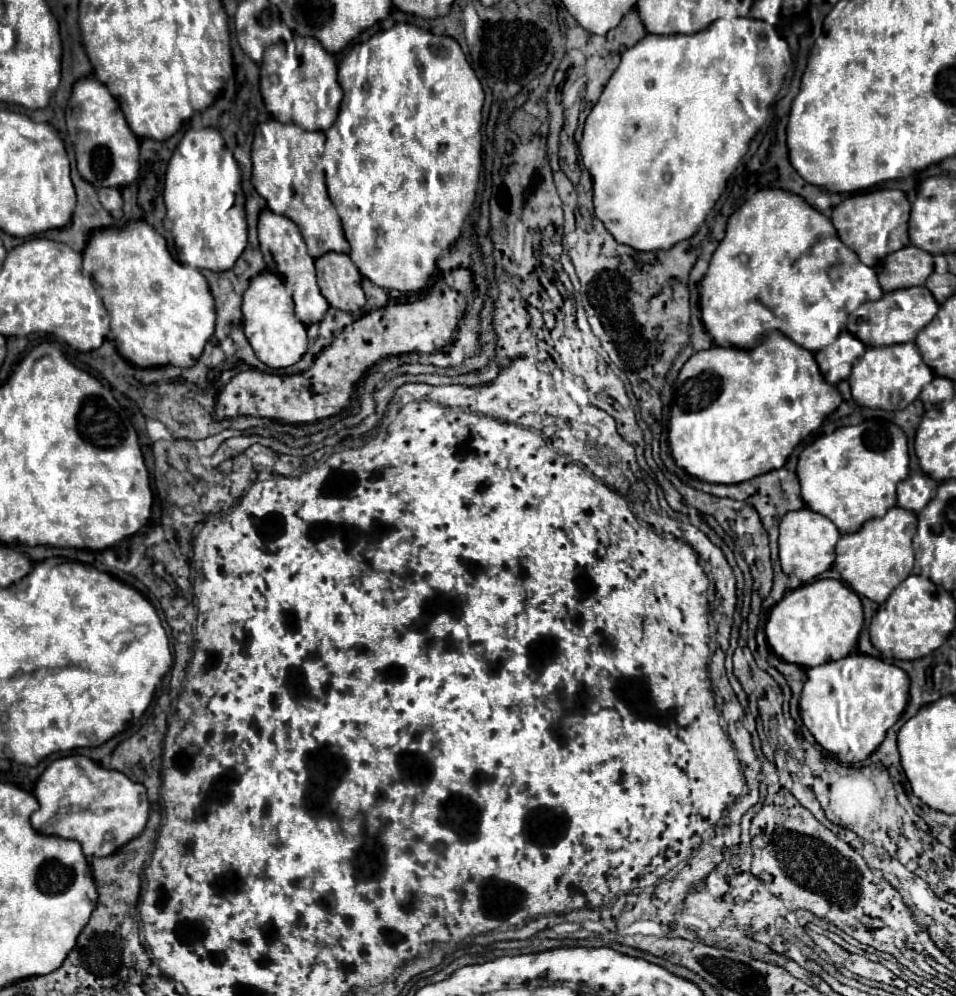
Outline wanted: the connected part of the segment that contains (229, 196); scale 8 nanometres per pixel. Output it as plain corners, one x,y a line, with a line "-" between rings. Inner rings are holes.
202,128
185,132
168,162
164,204
182,264
212,272
234,268
234,262
248,244
248,224
240,170
218,130

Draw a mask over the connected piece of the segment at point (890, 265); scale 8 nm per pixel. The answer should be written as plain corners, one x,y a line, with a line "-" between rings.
906,246
890,256
886,256
878,268
878,280
884,292
924,286
926,278
934,272
932,254
918,250
916,246

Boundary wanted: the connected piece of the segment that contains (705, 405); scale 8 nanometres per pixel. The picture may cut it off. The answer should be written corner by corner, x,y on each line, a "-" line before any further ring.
772,332
764,338
762,344
758,344
752,350
740,350
740,348
722,348
722,346
712,346
710,350
702,350
696,352
680,370
676,382
674,382
674,404
670,410
670,432
668,432
668,440
670,440
670,450
672,456
676,460
676,464
680,468
684,468
688,474
702,478
704,482
714,482
714,484
734,484
734,482
746,482
758,474
766,474
766,470
778,470
784,466
786,458
790,456
790,452
800,444
802,438
806,438
808,434
812,434
814,430
820,428
820,424
826,420
828,414
832,414
838,404
842,402
840,392
836,390
836,386
830,386
820,370
818,364
814,360
814,354
804,350
802,346
794,344
790,338
786,338
782,332

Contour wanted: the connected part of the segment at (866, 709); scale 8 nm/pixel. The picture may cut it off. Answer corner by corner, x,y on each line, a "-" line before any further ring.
848,654
842,660
826,662
822,666
808,670
808,680
800,695
799,708
804,726
812,732
816,742
838,756
844,764
854,764
866,760
886,738
890,726
896,724
908,702
908,676
894,664
866,654

